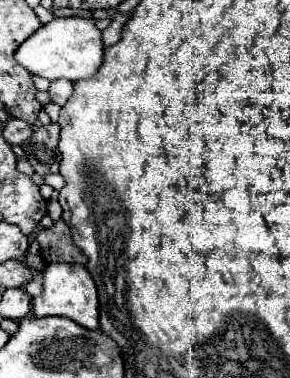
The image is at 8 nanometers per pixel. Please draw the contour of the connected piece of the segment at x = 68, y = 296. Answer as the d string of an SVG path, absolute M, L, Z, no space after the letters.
M56 263L48 265L44 269L44 283L42 283L42 295L32 299L32 309L36 317L48 317L48 315L62 315L70 317L78 325L86 329L100 329L98 323L98 293L94 279L90 277L88 269L84 265L68 265L68 263Z

